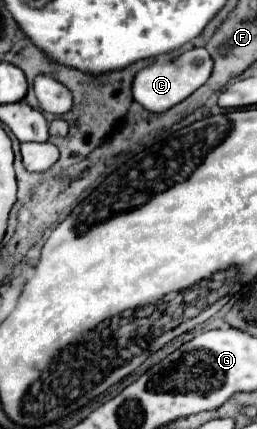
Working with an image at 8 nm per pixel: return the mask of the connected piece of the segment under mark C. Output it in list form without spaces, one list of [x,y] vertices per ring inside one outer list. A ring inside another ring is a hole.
[[[193,48],[187,50],[183,54],[179,54],[177,58],[169,60],[169,62],[155,62],[147,68],[141,68],[135,78],[133,78],[133,100],[137,100],[143,108],[147,108],[149,112],[167,112],[169,108],[173,108],[175,104],[183,102],[187,96],[191,96],[199,86],[203,86],[207,82],[207,78],[211,76],[211,56],[205,48]]]

